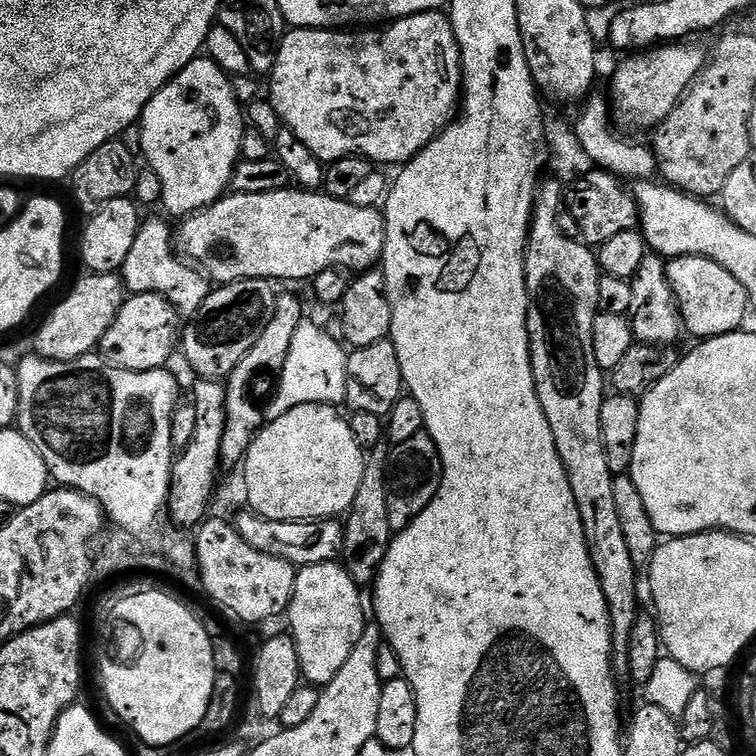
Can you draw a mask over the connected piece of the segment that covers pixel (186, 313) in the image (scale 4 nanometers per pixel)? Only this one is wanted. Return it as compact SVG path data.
M152 216L141 223L138 238L134 238L134 246L130 246L130 254L126 257L122 269L124 287L132 294L153 292L165 296L181 317L191 318L196 315L202 302L206 302L210 281L203 271L197 270L191 263L181 259L174 243L174 228L167 224L169 223L167 219L164 220Z

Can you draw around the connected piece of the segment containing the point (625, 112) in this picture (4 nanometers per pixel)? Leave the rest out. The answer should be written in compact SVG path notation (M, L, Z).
M669 42L631 58L633 60L626 61L612 76L610 111L617 129L636 134L632 132L659 128L675 110L680 99L688 93L688 87L696 81L697 74L704 69L706 52L696 42Z

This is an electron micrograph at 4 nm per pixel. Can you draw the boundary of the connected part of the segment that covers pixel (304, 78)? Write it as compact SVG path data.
M443 11L419 12L413 16L401 16L393 20L381 32L376 30L333 30L330 28L292 28L285 31L278 58L274 62L270 79L272 79L272 96L270 103L278 114L281 125L290 129L317 158L331 162L347 156L364 156L371 160L373 165L396 164L403 166L413 160L419 152L449 124L453 123L458 112L458 105L462 100L462 69L460 66L460 47L452 29L452 21Z

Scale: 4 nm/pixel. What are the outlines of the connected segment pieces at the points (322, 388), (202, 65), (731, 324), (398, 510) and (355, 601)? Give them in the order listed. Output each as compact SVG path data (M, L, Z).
M305 322L294 333L294 342L290 342L290 354L279 369L280 385L276 388L276 397L268 404L266 416L269 421L282 418L290 410L303 404L331 404L340 406L348 398L348 352L337 337L330 335L319 323Z
M191 60L161 92L156 92L139 118L139 128L139 151L142 156L144 151L144 156L148 159L147 167L152 169L162 184L159 203L169 212L169 217L187 218L193 212L209 208L229 191L236 165L242 159L240 147L246 131L246 116L234 94L231 79L212 60Z
M673 256L667 261L667 266L668 281L689 337L700 336L696 338L710 340L737 331L743 325L740 323L747 318L750 307L748 292L730 270L705 256Z
M428 432L414 434L406 442L395 445L391 449L387 467L387 489L389 504L389 522L393 533L406 530L426 506L438 494L440 483L444 477L442 458L438 454L438 446L434 446L434 438Z
M322 562L297 571L286 621L292 627L290 638L298 650L300 675L309 685L329 684L334 674L346 666L358 638L362 638L366 600L360 597L360 589L361 585L340 562Z

